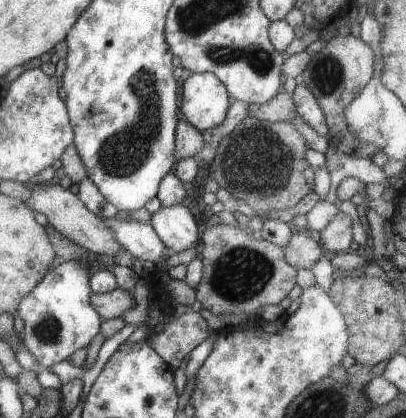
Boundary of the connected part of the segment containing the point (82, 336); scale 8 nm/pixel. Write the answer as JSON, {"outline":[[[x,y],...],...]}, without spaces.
{"outline":[[[65,261],[49,271],[44,279],[41,279],[36,290],[25,295],[20,307],[17,307],[16,317],[25,322],[25,330],[21,334],[23,349],[29,351],[39,363],[40,369],[49,369],[52,366],[69,360],[69,357],[77,350],[87,348],[94,337],[100,332],[102,318],[100,313],[93,307],[91,279],[89,273],[83,269],[79,261]]]}

